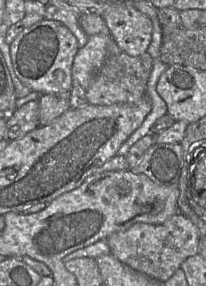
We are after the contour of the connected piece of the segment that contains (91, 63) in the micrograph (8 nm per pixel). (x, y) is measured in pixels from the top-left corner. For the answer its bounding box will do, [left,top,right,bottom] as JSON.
[72,34,109,90]

